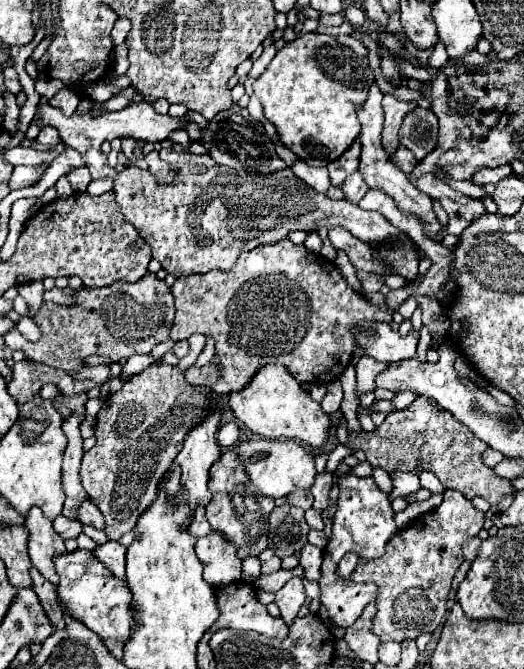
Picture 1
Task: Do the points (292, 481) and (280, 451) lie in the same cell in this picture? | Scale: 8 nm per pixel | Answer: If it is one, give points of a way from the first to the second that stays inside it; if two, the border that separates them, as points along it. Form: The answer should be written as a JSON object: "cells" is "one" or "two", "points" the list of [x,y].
{"cells":"one","points":[[283,469]]}

